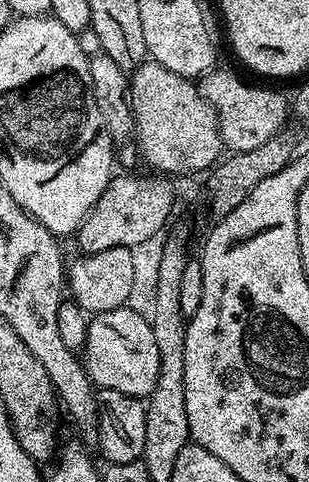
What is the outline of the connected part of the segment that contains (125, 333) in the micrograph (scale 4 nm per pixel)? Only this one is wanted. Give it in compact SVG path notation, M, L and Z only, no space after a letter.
M131 306L106 310L105 313L93 315L88 322L88 333L86 342L82 349L82 363L97 389L109 388L118 390L127 396L147 398L154 390L158 382L158 370L160 369L160 355L158 345L154 342L154 330L152 321L147 315L135 312Z

